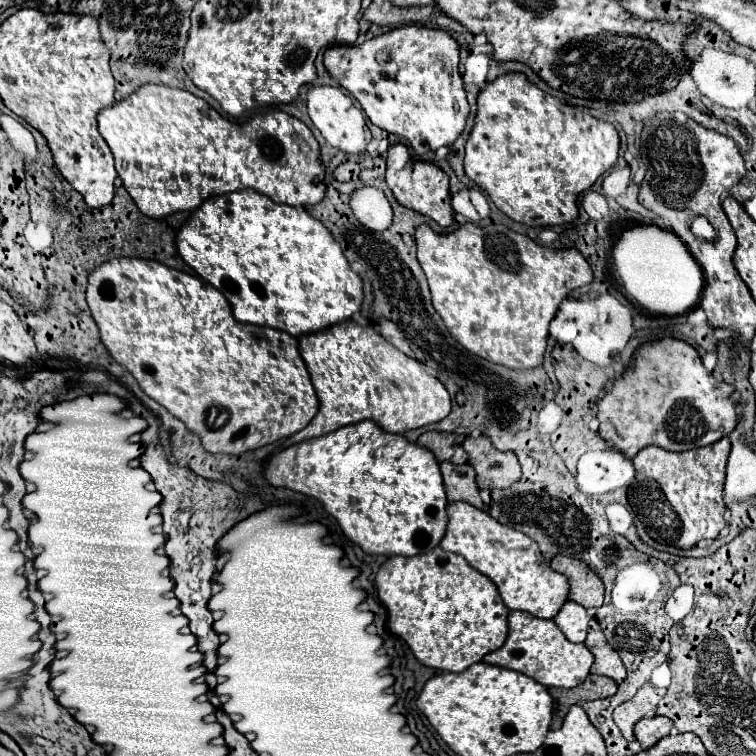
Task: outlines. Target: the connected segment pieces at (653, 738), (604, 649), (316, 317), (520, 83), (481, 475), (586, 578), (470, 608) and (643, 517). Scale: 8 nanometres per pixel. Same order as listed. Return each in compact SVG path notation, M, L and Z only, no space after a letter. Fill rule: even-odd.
M652 716L652 718L644 718L640 722L636 722L634 726L634 736L640 742L642 750L648 750L650 746L654 746L658 740L662 740L664 736L668 736L672 730L672 722L668 718L660 718L660 716Z
M590 630L588 638L584 642L588 646L588 650L594 654L594 664L590 668L592 674L604 674L614 678L618 684L626 678L626 668L618 656L618 652L612 650L612 646L606 642L604 632L598 630Z
M240 190L214 196L200 204L176 234L182 260L216 290L224 292L236 320L244 324L284 330L290 336L312 334L348 320L362 304L362 280L350 268L340 244L328 228L304 208L276 204L256 190Z
M508 72L488 82L478 94L474 128L466 142L464 170L472 182L488 192L506 216L528 226L556 226L578 216L578 196L618 160L620 136L616 128L590 114L572 110L562 100L544 94L522 72Z
M468 436L462 446L468 452L468 464L476 470L478 488L508 488L520 478L518 456L496 448L492 454L492 440L488 436Z
M554 556L550 566L564 574L570 584L568 598L582 604L584 608L600 608L604 598L602 580L582 562L570 556Z
M436 546L412 558L390 556L380 566L374 582L376 582L378 598L388 610L388 628L396 636L406 640L414 656L424 666L446 672L464 672L470 664L480 662L484 654L500 648L506 640L506 632L508 632L506 616L510 610L504 606L496 584L478 570L474 570L460 554L448 554Z
M726 436L714 446L698 450L668 452L658 446L646 446L636 454L632 460L636 478L628 488L628 502L656 542L676 548L690 548L702 538L716 538L720 534L726 526L722 488L730 448L732 444Z

